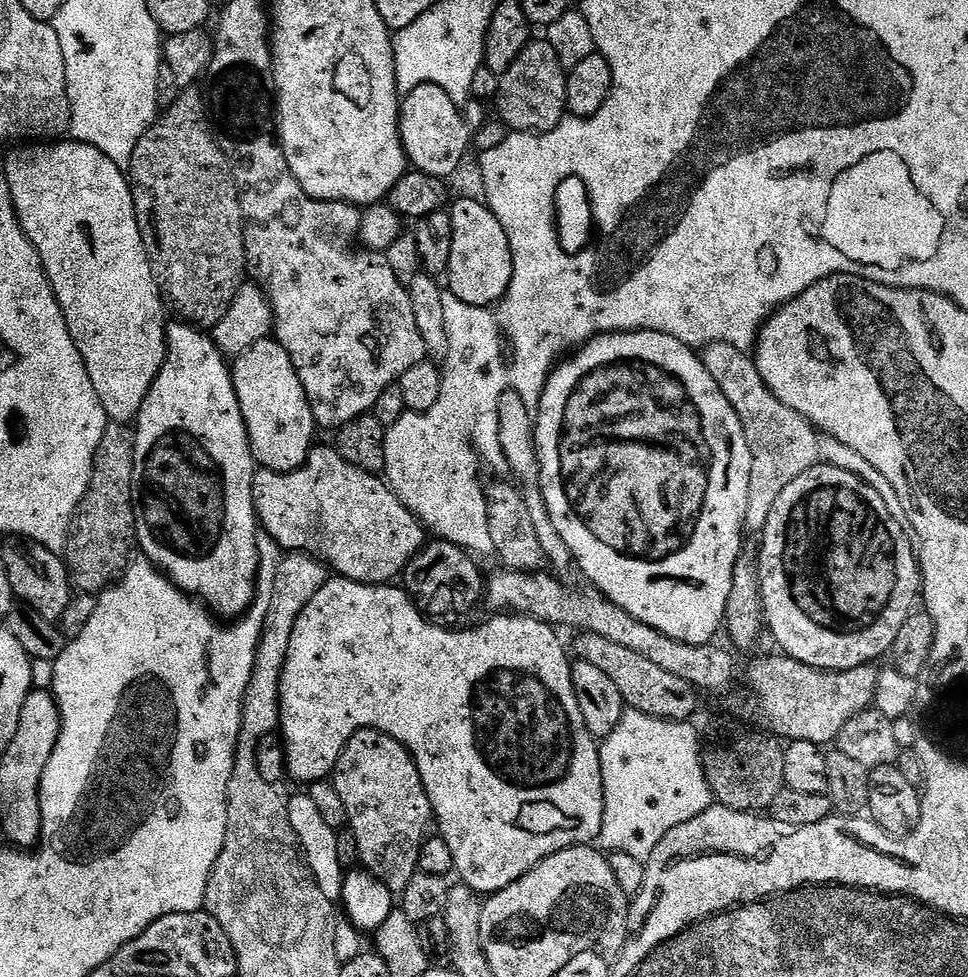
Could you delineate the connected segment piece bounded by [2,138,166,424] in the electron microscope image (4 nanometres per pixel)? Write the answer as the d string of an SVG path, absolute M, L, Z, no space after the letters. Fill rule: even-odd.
M71 138L63 142L28 142L23 146L16 146L12 153L5 158L2 171L6 174L6 182L10 186L12 204L16 207L16 217L32 245L38 250L42 258L42 266L48 275L50 286L58 298L58 306L66 318L66 326L70 330L70 338L74 338L74 346L82 354L86 362L86 370L90 374L90 382L94 382L94 390L106 410L109 421L117 424L128 424L135 421L136 415L142 410L142 402L146 402L146 394L158 378L161 366L164 365L164 354L166 351L166 301L160 295L160 288L156 285L156 279L152 273L152 263L148 257L148 251L142 238L142 230L138 226L136 207L132 197L132 185L125 169L110 162L102 150L98 150L89 144L79 143Z

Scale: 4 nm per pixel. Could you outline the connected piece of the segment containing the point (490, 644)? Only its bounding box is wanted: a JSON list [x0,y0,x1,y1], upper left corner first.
[278,578,604,894]

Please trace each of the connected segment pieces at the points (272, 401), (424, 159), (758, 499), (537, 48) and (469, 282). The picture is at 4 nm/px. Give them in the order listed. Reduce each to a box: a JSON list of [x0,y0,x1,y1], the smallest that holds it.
[[231,338,318,472],[400,84,470,178],[702,342,817,533],[494,39,567,134],[446,198,514,308]]

